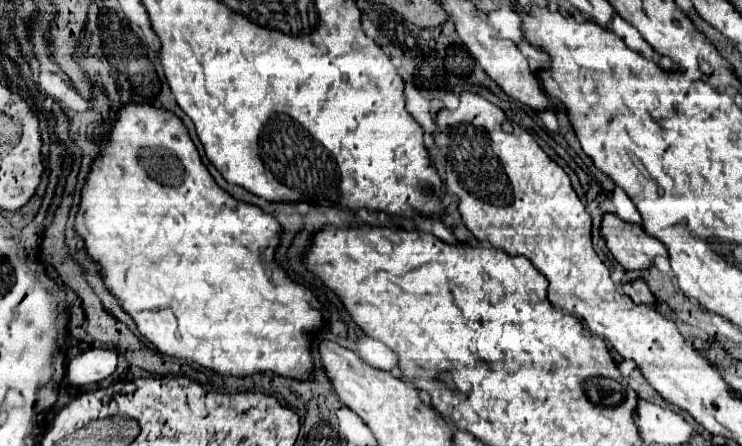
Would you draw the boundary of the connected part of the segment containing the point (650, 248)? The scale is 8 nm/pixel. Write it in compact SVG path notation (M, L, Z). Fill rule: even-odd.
M602 214L600 234L608 244L612 256L628 270L642 270L652 266L656 254L666 256L662 242L644 232L640 224L630 224L616 214Z

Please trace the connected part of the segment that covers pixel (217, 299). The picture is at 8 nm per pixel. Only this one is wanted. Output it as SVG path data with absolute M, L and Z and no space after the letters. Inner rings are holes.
M124 104L118 108L114 122L110 124L108 132L102 132L98 138L98 150L100 154L90 166L90 172L86 176L86 184L82 188L80 196L80 206L76 212L76 222L74 222L74 232L84 240L84 248L94 264L100 266L100 276L106 286L106 290L118 298L120 306L130 314L130 318L136 322L136 328L140 334L156 346L158 352L182 358L186 362L196 362L200 366L212 368L220 374L232 374L232 376L248 376L264 370L274 370L280 376L288 378L308 378L312 370L312 358L310 358L310 344L304 338L306 332L314 332L322 328L324 318L322 310L318 308L316 296L304 288L294 284L292 280L286 278L286 274L278 268L270 268L274 248L278 246L278 236L282 232L280 224L266 212L262 212L254 204L246 204L230 196L226 190L222 190L208 168L202 164L200 154L184 126L184 122L168 110L146 106L146 104Z

